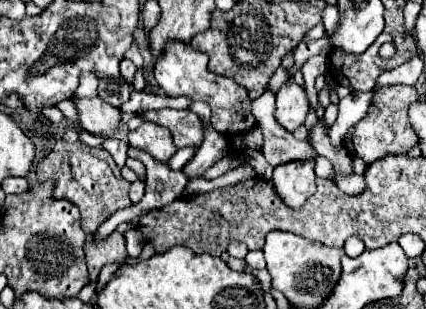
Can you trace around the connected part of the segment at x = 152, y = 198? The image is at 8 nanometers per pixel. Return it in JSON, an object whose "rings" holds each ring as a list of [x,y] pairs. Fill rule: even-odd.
{"rings":[[[128,147],[128,155],[136,155],[138,161],[144,163],[146,167],[146,193],[144,197],[138,201],[140,209],[152,211],[152,209],[162,209],[164,205],[172,203],[174,199],[184,195],[184,187],[188,183],[184,171],[174,171],[164,163],[154,161],[146,151],[142,149],[134,149]]]}

